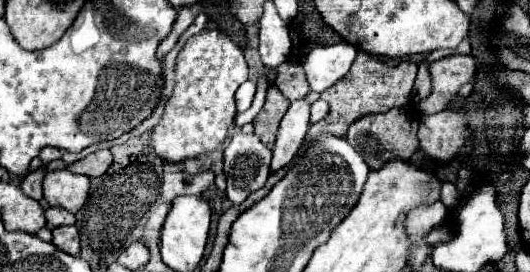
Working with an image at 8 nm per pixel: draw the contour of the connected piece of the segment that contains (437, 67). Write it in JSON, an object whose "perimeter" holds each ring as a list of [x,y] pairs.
{"perimeter":[[[448,55],[428,65],[432,77],[432,95],[420,103],[422,115],[432,115],[458,95],[464,83],[474,81],[480,63],[472,55]]]}

